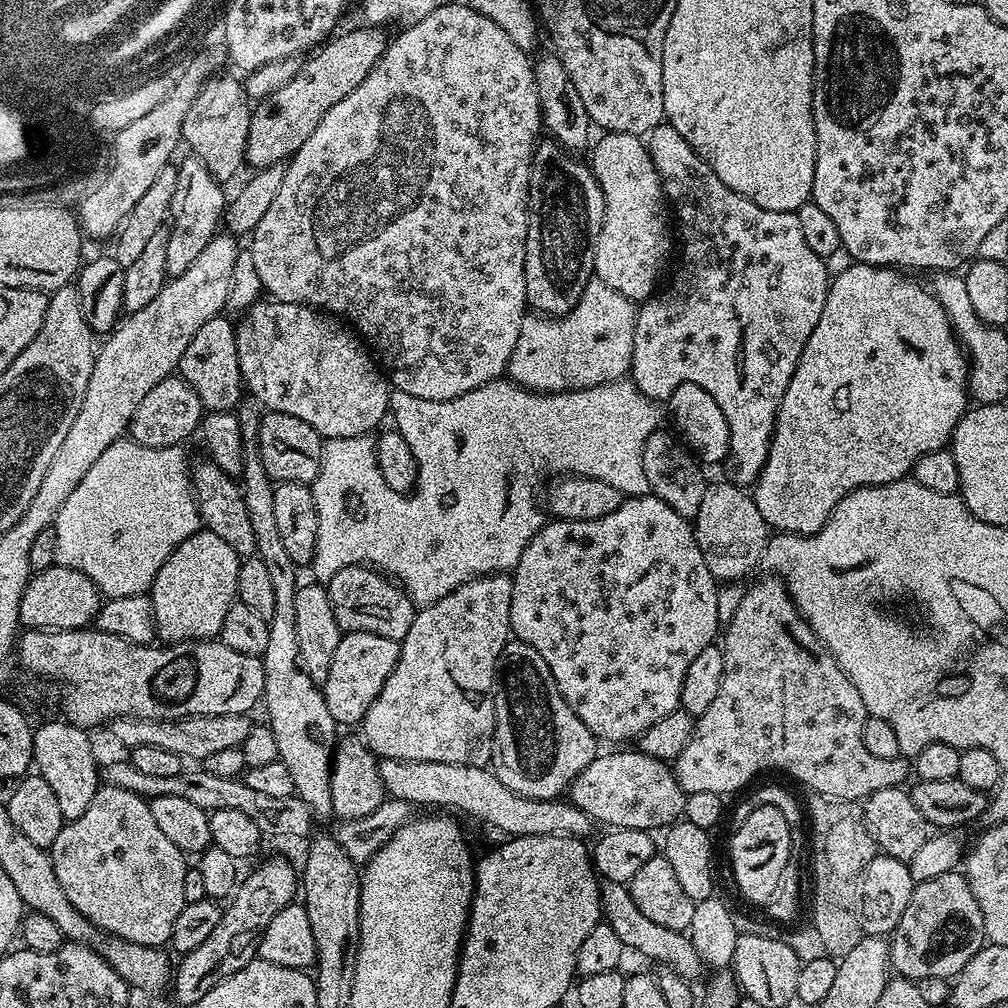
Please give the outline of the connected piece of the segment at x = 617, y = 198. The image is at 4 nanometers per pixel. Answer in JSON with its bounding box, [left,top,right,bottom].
[590,132,674,302]

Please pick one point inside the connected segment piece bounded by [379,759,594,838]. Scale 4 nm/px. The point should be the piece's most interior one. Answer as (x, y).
(476, 790)

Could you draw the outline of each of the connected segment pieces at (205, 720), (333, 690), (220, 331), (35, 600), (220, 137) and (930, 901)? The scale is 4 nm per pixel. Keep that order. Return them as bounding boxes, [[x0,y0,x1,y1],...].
[[111,715,253,762],[322,632,400,725],[178,314,242,412],[20,566,101,630],[180,74,252,182],[890,870,986,980]]

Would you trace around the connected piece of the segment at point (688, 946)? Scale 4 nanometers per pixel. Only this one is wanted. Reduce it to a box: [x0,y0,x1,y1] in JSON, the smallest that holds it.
[600,881,706,982]

